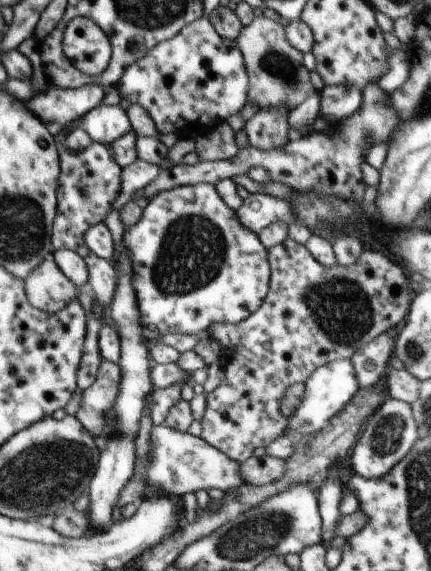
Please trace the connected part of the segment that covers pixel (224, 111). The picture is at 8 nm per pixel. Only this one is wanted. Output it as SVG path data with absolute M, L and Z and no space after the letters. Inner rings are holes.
M203 17L187 24L171 39L160 42L154 50L133 62L117 84L118 97L124 97L131 103L145 108L160 135L174 133L180 138L195 140L206 132L213 132L214 127L224 123L229 116L240 112L247 102L248 89L249 74L246 72L237 41L223 39L215 31L212 23Z

